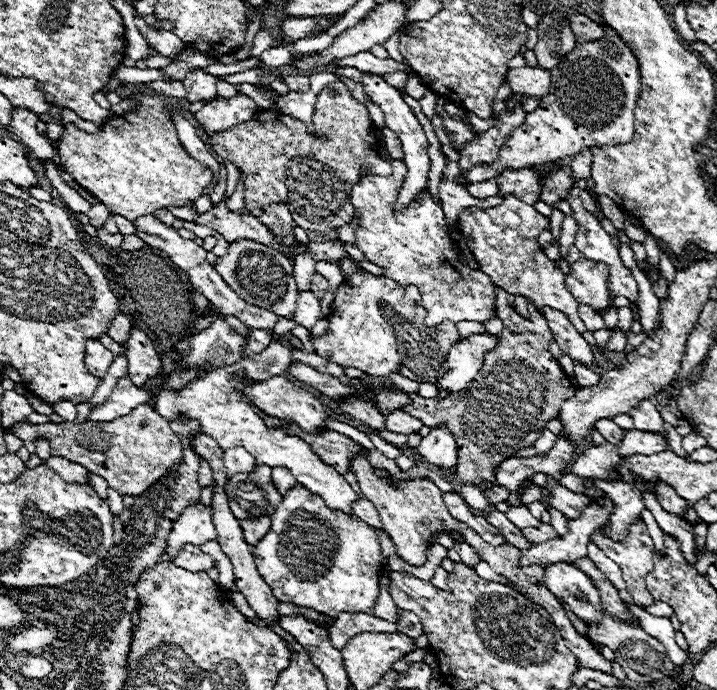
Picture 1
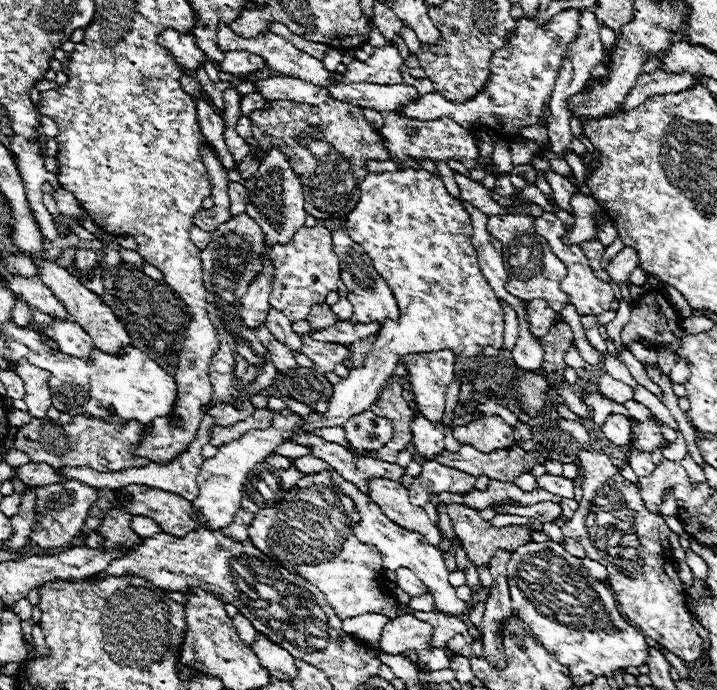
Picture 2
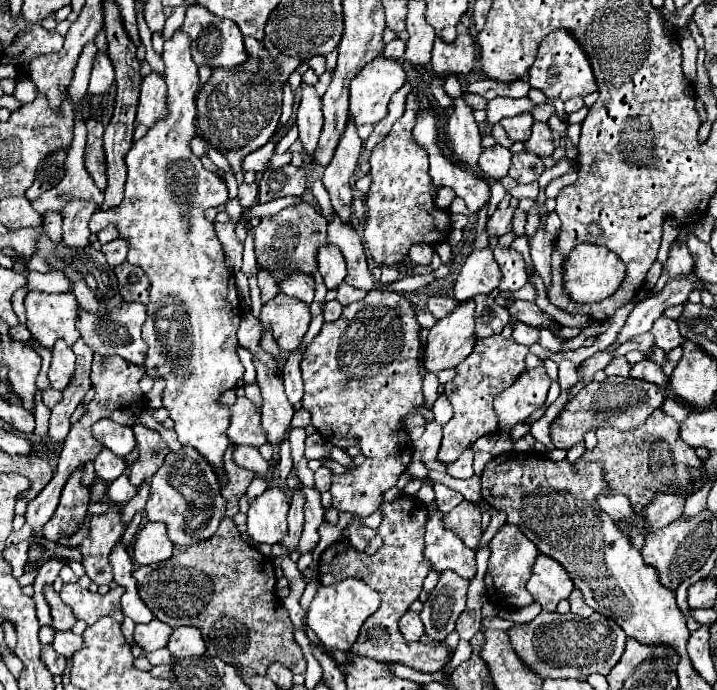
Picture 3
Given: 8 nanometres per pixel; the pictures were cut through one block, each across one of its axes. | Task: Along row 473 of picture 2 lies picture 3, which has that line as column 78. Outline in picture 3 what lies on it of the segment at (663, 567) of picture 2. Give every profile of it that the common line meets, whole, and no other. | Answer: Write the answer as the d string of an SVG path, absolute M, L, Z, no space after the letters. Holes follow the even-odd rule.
M66 584L60 592L64 604L68 604L74 616L84 620L88 626L102 616L110 616L122 622L124 614L120 610L120 596L122 596L122 586L116 586L114 590L100 594L100 592L90 592L86 588L80 588L78 584Z

